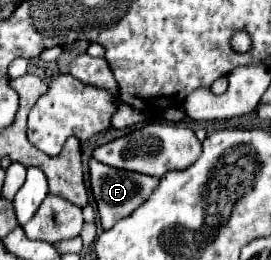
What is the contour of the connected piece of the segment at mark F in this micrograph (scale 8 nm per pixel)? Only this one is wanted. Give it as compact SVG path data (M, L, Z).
M95 159L89 161L89 183L91 183L91 191L99 209L99 217L101 217L101 227L103 229L111 229L119 219L131 215L131 211L135 211L155 189L155 185L159 183L157 177L149 177L149 175L139 175L133 171L119 171L115 167L103 165Z

